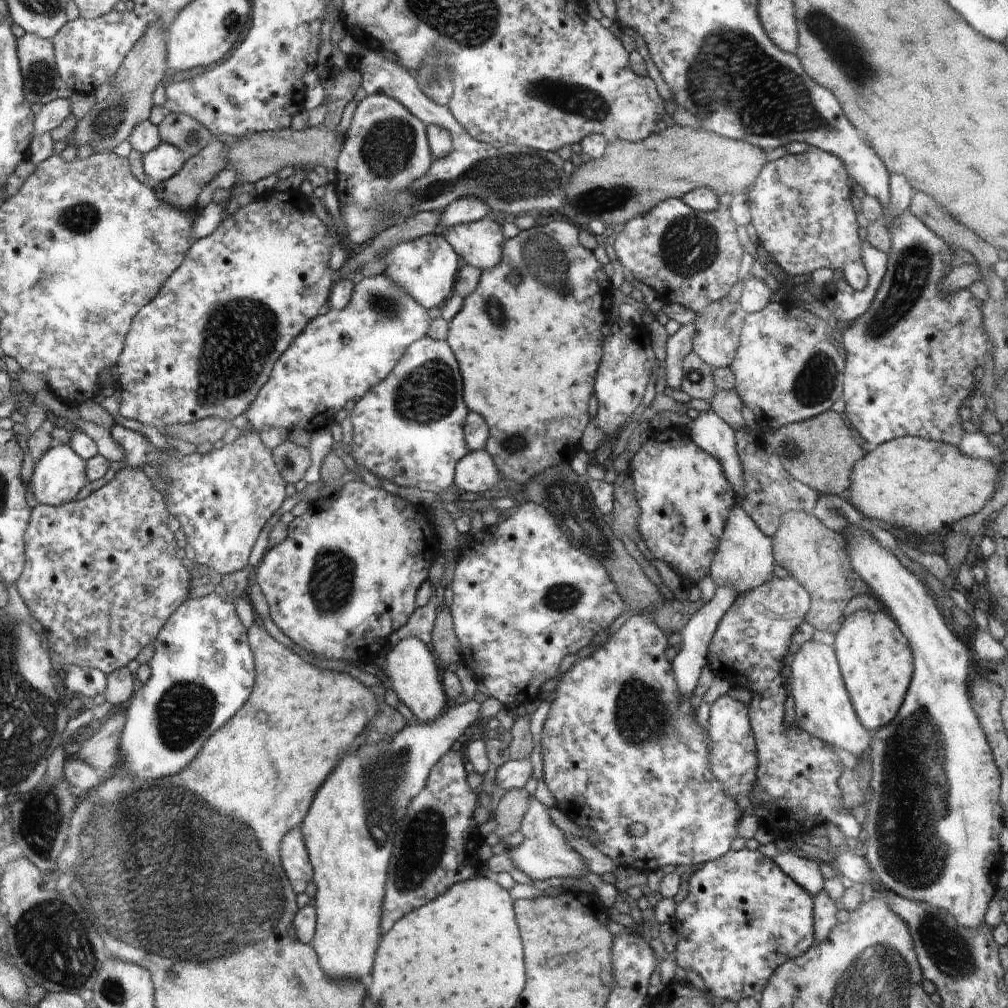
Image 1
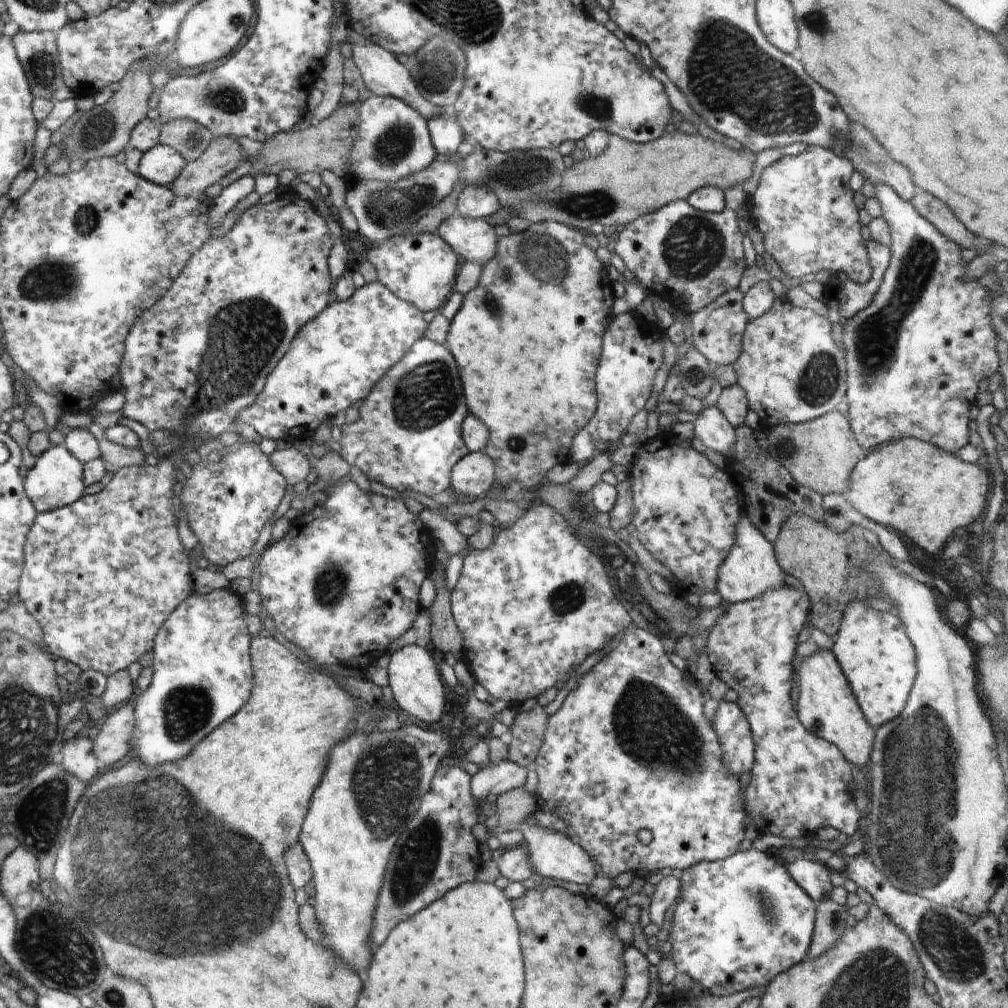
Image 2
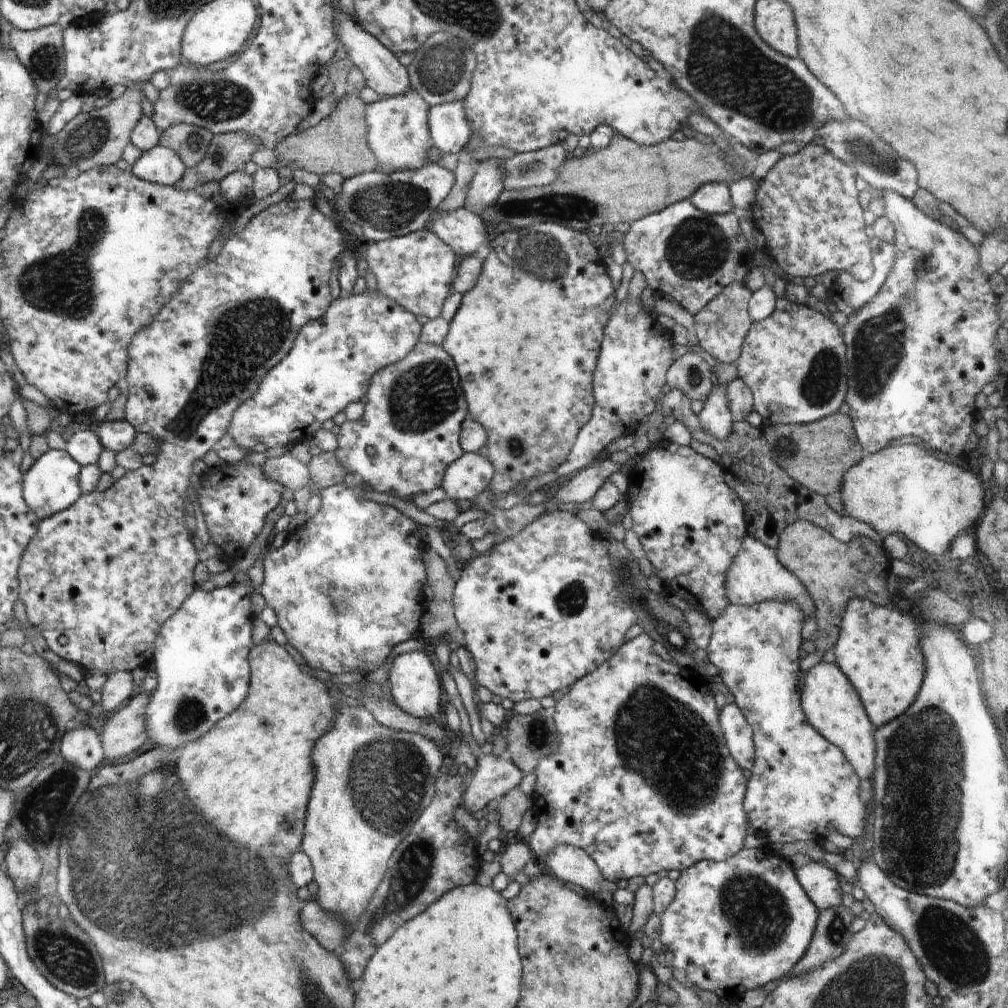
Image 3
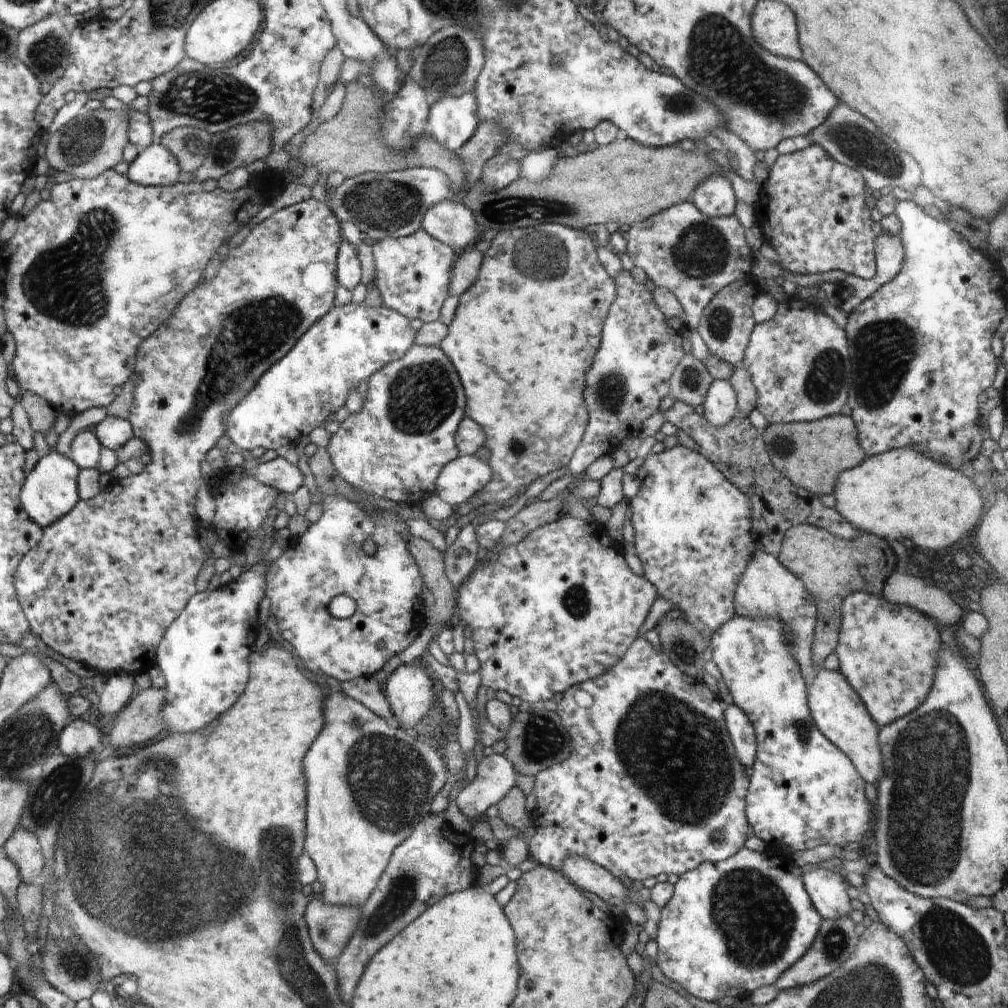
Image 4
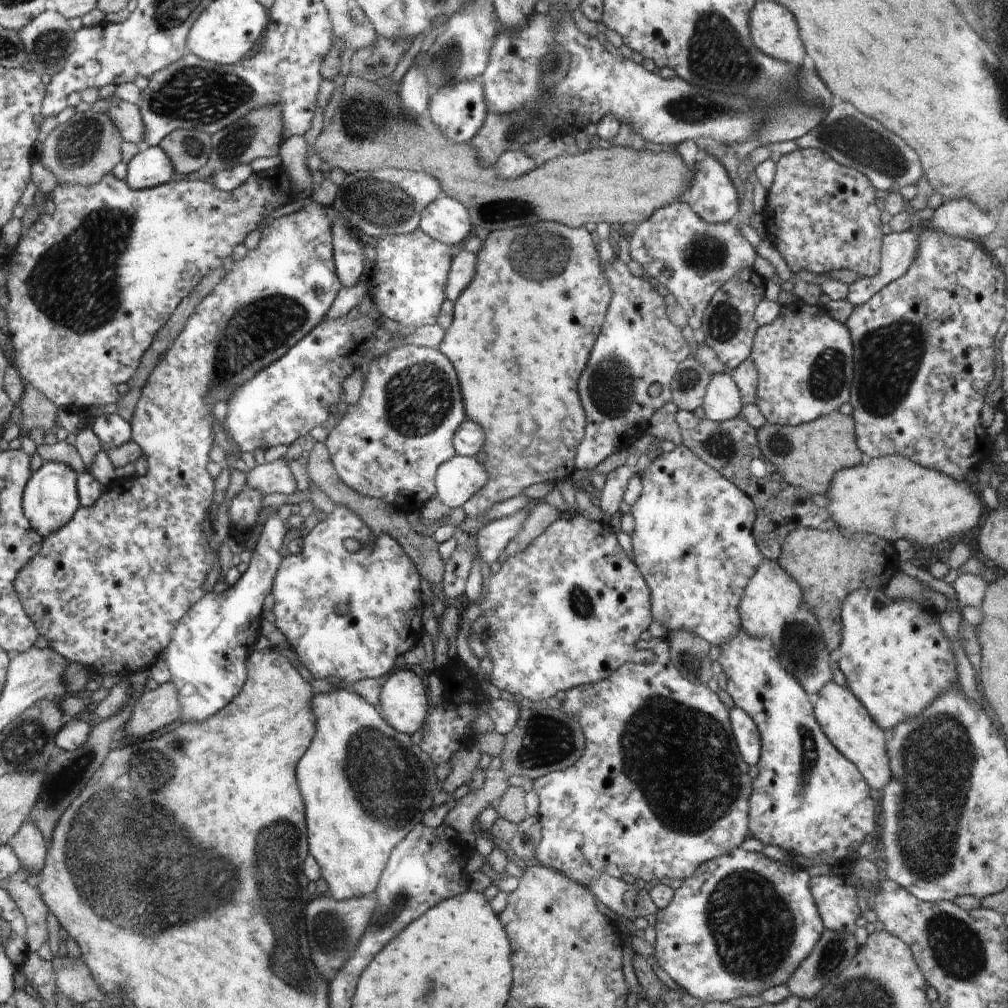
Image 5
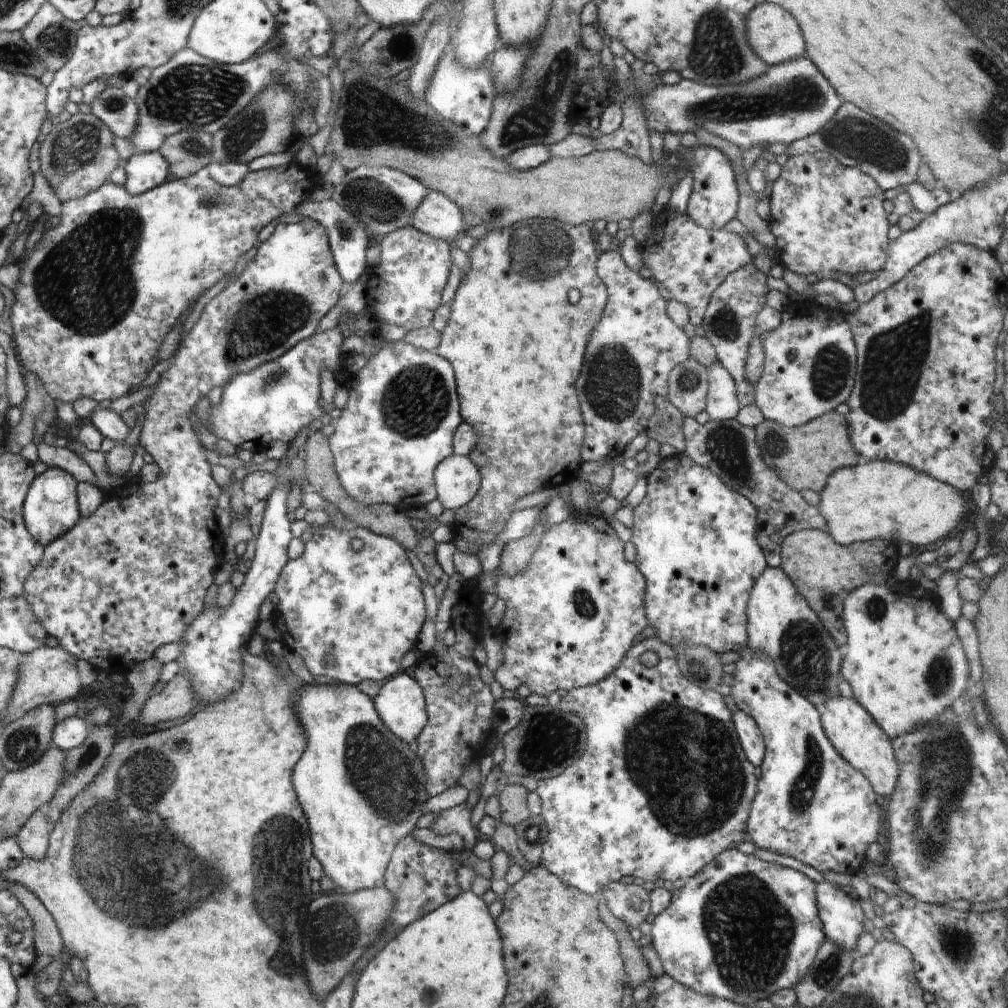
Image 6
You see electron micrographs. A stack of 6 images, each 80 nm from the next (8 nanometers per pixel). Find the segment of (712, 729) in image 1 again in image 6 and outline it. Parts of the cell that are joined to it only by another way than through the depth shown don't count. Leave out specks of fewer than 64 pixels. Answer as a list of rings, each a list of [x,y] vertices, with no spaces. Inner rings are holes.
[[[739,710],[732,714],[732,722],[735,724],[737,736],[746,758],[752,766],[761,766],[765,755],[765,738],[756,721]]]

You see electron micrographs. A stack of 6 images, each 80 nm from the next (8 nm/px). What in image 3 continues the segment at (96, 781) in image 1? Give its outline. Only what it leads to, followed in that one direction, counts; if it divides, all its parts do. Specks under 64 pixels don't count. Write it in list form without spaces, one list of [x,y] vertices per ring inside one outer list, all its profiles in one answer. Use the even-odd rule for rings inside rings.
[[[71,724],[62,738],[61,748],[63,760],[88,774],[93,774],[104,759],[99,730],[92,730],[82,724],[76,728]]]

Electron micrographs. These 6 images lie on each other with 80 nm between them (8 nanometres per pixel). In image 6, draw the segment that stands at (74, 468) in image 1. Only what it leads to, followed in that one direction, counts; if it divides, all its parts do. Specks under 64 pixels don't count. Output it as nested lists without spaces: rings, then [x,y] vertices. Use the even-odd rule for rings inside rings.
[[[48,467],[46,472],[32,481],[23,506],[23,517],[26,519],[27,529],[44,547],[74,529],[82,517],[78,503],[78,480],[66,471]]]

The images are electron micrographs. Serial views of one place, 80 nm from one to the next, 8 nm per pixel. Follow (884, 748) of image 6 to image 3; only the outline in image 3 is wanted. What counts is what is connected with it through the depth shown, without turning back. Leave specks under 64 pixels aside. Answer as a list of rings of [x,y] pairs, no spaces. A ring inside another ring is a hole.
[[[819,663],[810,669],[802,677],[804,686],[801,692],[801,707],[806,715],[807,721],[834,746],[837,746],[848,759],[848,762],[854,767],[856,774],[861,780],[872,780],[875,773],[875,730],[876,727],[871,724],[871,720],[865,711],[859,694],[852,686],[852,683],[846,678],[846,675],[840,670],[835,663]]]

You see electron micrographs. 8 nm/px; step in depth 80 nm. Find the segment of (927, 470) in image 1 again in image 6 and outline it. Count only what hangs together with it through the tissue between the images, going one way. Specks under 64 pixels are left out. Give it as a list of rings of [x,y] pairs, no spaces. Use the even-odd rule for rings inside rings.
[[[861,461],[856,466],[835,470],[820,493],[820,502],[816,505],[824,517],[824,530],[841,545],[860,541],[873,541],[882,538],[885,541],[908,542],[915,550],[928,544],[934,544],[944,538],[954,528],[964,514],[971,512],[971,501],[965,501],[966,495],[953,486],[930,478],[912,467],[894,461]]]

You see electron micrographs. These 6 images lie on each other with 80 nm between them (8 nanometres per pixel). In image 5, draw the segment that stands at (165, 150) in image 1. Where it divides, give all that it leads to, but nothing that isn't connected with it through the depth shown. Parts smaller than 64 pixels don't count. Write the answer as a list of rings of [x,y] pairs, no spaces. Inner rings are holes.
[[[144,146],[127,164],[125,181],[134,190],[147,189],[166,184],[173,172],[174,164],[165,151]]]

